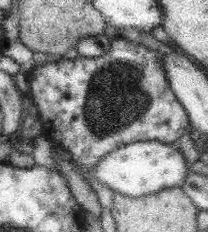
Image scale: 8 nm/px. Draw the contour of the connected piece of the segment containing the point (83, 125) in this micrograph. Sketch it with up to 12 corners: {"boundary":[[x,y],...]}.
{"boundary":[[120,37],[26,73],[45,137],[90,170],[192,124],[162,55]]}

